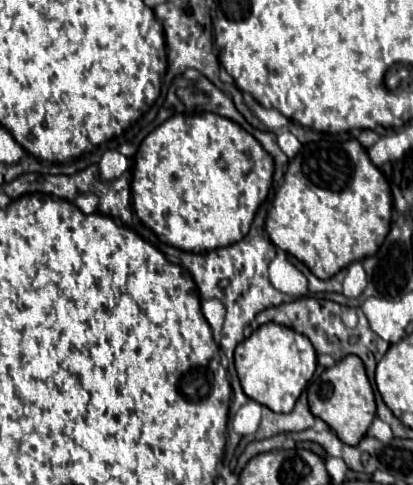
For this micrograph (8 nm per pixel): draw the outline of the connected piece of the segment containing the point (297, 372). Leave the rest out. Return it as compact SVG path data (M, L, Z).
M266 323L236 347L234 363L242 389L250 399L274 413L288 413L294 409L296 399L316 371L316 351L312 343L308 343L308 337L300 335L292 327Z

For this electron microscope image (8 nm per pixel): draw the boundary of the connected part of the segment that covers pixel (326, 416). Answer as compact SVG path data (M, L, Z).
M348 355L342 361L338 361L334 367L326 369L320 375L320 381L308 387L308 403L312 415L328 423L330 429L338 435L338 439L348 445L358 445L376 417L374 391L370 387L360 357L356 355Z

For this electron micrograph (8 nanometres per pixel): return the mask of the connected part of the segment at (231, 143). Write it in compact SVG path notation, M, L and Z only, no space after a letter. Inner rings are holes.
M216 113L174 115L142 141L134 157L134 175L130 185L132 207L140 221L150 227L162 243L190 253L206 253L234 245L248 235L254 213L270 191L272 173L272 157L250 133L230 119Z

